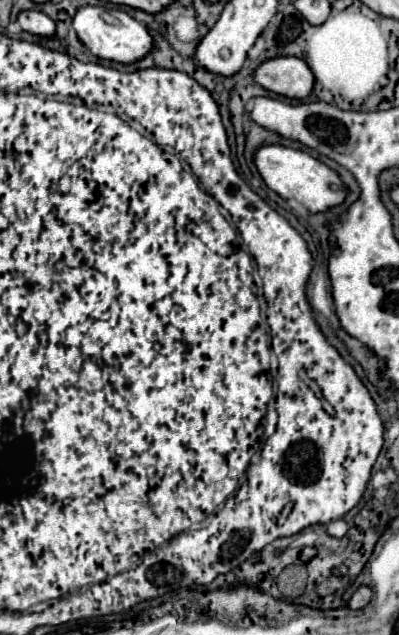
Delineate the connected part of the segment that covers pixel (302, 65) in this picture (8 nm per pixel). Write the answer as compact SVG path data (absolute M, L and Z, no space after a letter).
M276 57L266 59L256 67L252 81L268 91L290 99L304 99L310 95L314 85L314 75L304 59L296 57Z

